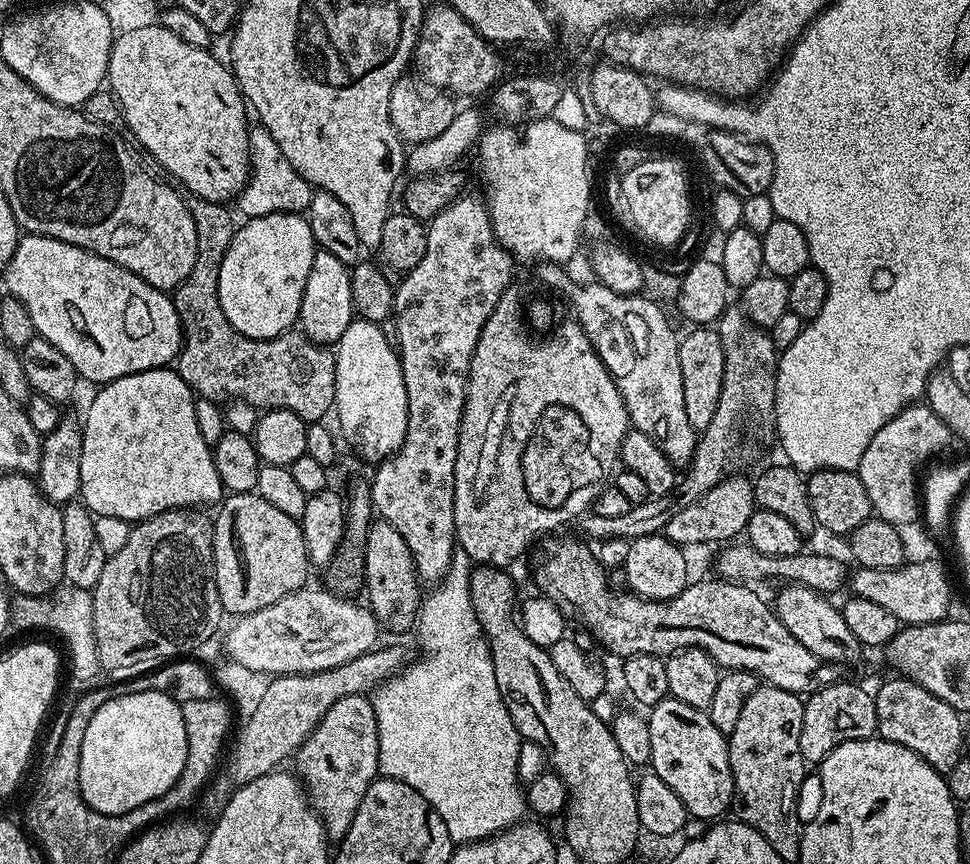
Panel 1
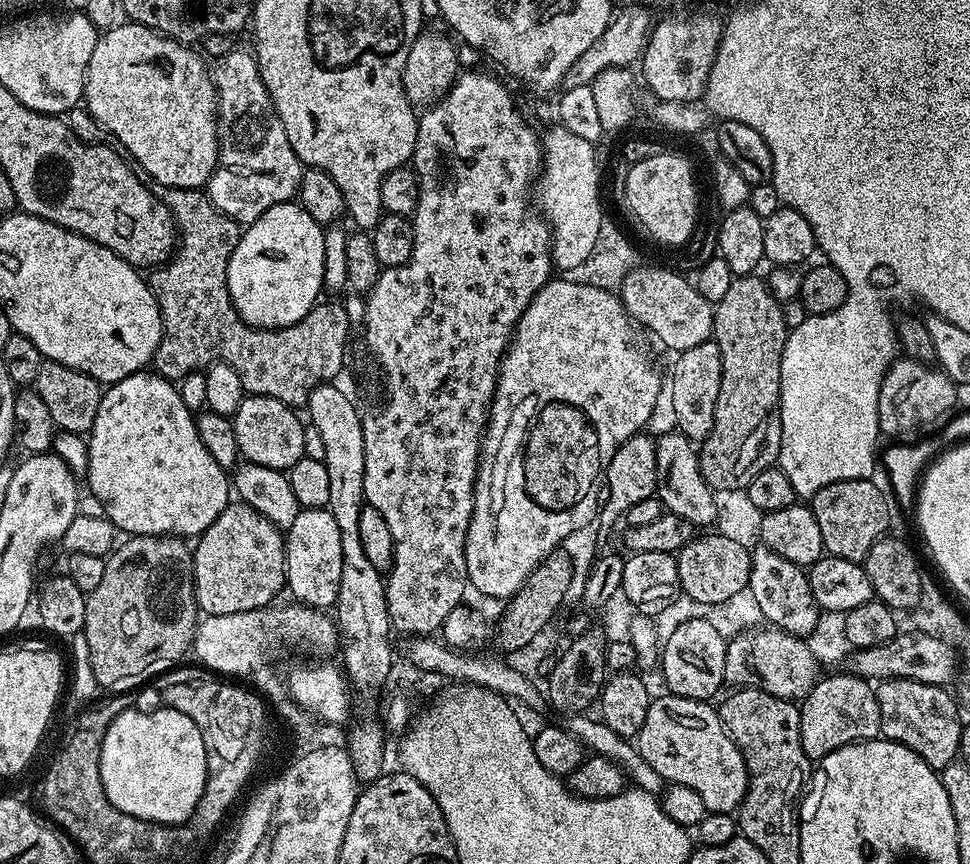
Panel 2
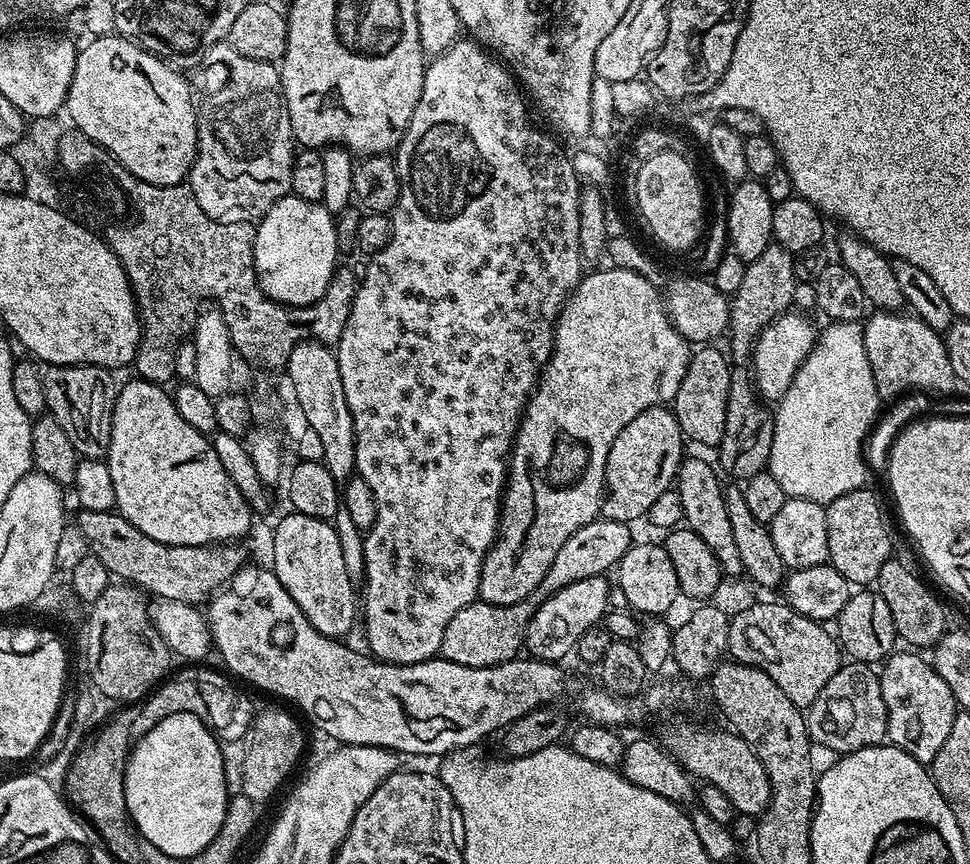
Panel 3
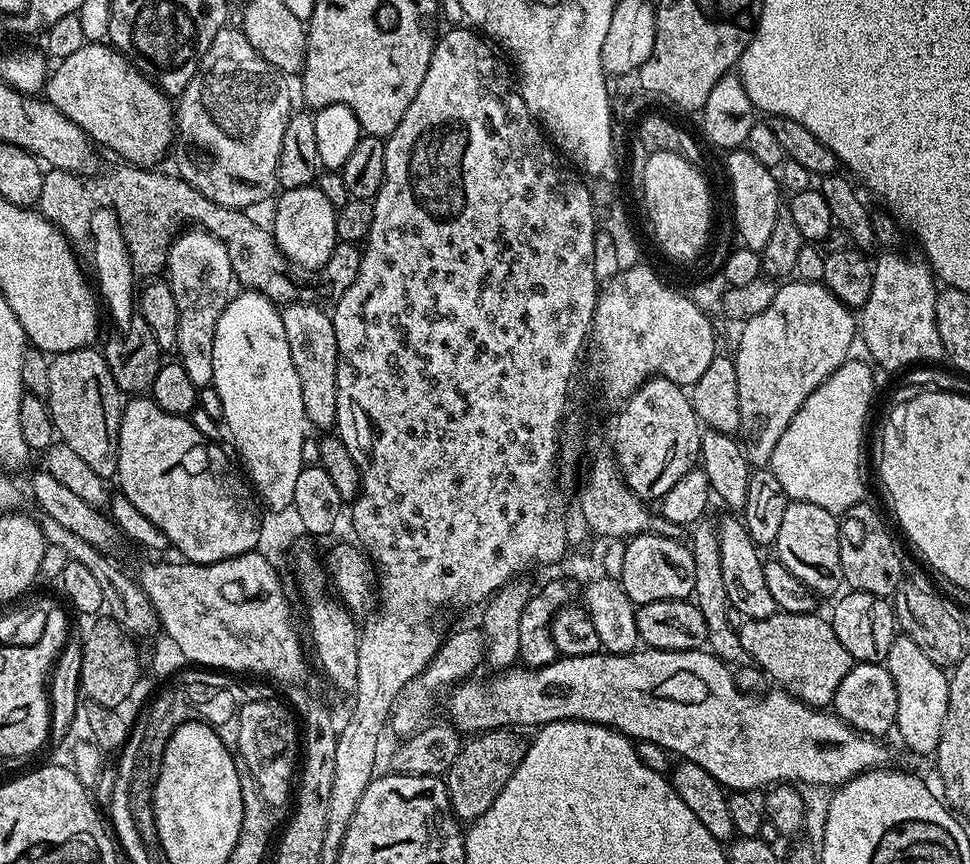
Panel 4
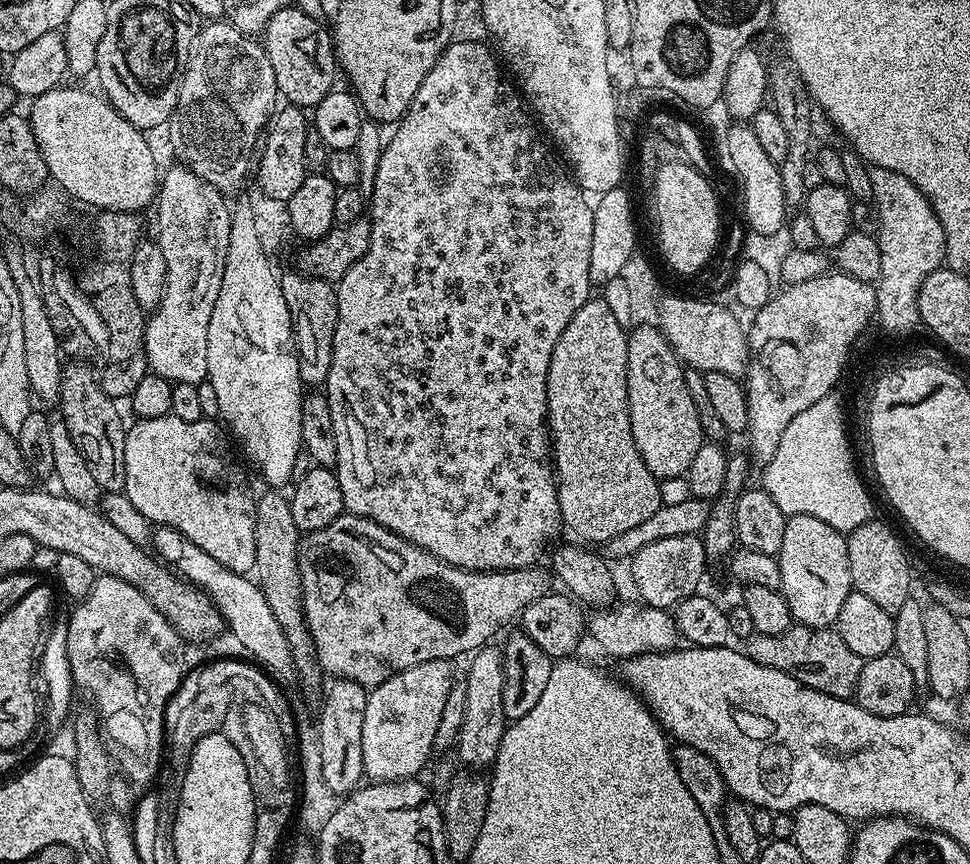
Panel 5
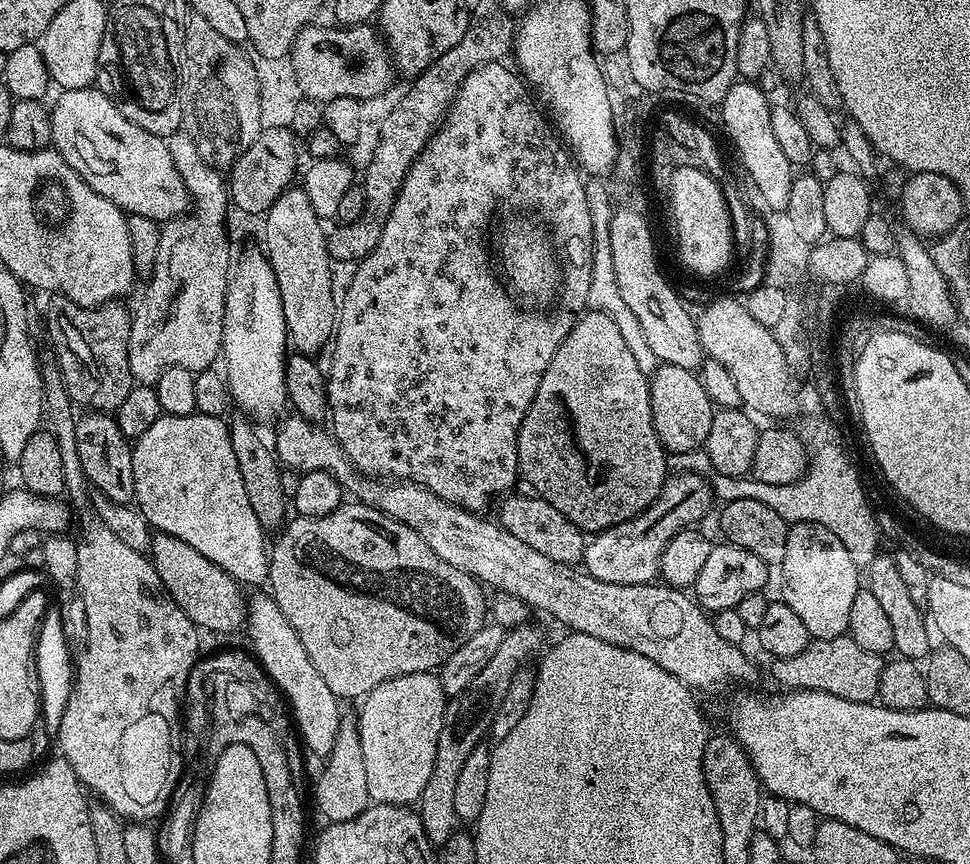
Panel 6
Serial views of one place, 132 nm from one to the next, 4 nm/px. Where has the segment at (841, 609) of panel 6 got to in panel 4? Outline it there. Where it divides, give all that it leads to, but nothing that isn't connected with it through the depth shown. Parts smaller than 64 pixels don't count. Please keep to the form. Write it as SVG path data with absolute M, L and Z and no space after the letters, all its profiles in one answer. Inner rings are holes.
M793 500L782 513L782 527L774 545L774 556L784 563L786 570L794 574L817 597L824 598L831 592L839 593L844 584L842 558L838 554L838 530L840 522L837 513L822 510L814 502Z

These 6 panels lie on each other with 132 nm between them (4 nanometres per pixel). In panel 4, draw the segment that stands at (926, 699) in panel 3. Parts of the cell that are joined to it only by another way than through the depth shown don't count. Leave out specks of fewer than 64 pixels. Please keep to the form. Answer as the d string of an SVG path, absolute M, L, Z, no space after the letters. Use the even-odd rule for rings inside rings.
M903 634L897 635L891 644L884 665L898 690L895 731L900 732L901 742L912 752L935 753L942 734L942 722L946 719L949 675L931 662L913 639Z

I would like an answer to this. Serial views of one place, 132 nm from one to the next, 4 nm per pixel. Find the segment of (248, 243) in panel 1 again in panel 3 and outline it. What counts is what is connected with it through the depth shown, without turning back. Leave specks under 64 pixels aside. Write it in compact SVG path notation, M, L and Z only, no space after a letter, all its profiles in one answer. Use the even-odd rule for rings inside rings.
M286 195L255 225L254 270L256 283L269 300L290 308L305 308L326 290L338 267L336 222L323 203L315 204L294 195Z

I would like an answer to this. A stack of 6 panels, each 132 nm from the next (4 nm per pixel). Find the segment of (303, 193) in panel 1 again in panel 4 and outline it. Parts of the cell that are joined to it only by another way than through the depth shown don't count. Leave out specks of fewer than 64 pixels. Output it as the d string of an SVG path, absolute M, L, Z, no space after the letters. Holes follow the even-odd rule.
M225 26L210 42L210 50L200 60L196 73L190 78L186 90L178 97L175 109L176 134L174 137L174 156L176 168L181 180L194 186L206 198L218 206L252 210L272 191L278 188L276 171L278 158L282 154L282 134L294 115L292 92L288 89L289 77L279 72L250 42L239 27Z

